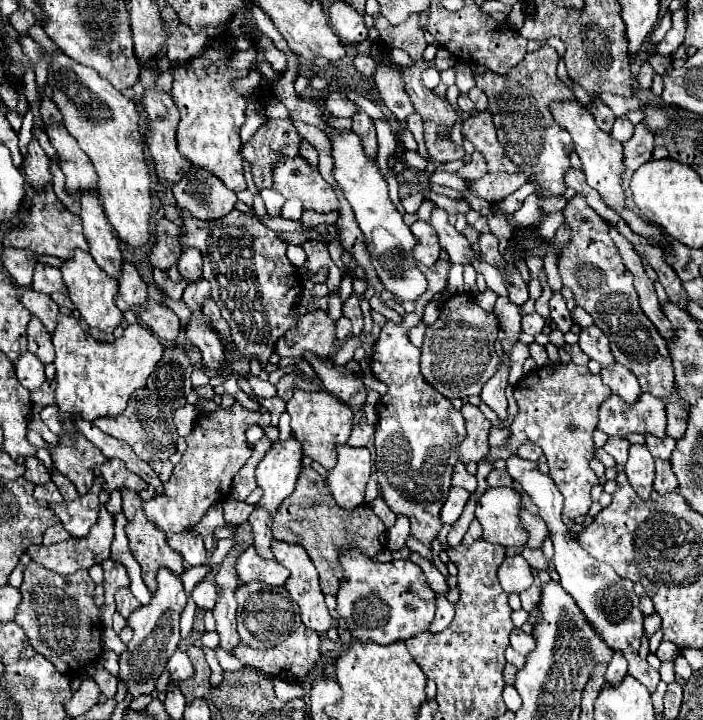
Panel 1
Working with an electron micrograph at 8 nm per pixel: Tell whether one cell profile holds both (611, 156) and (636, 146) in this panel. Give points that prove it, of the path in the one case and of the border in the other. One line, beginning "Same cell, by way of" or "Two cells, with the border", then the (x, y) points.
Two cells, with the border (622, 143), (624, 151), (624, 171), (621, 175), (621, 187), (625, 194), (626, 206), (631, 211), (638, 213)

